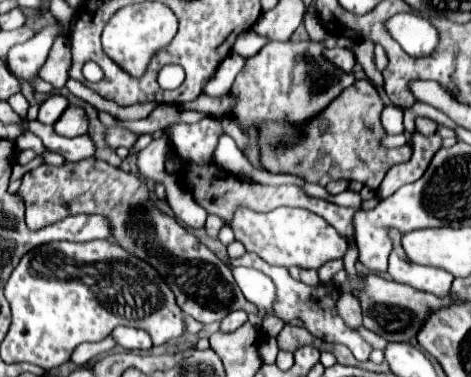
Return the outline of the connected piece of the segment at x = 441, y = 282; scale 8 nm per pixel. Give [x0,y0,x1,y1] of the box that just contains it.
[388,248,454,296]

